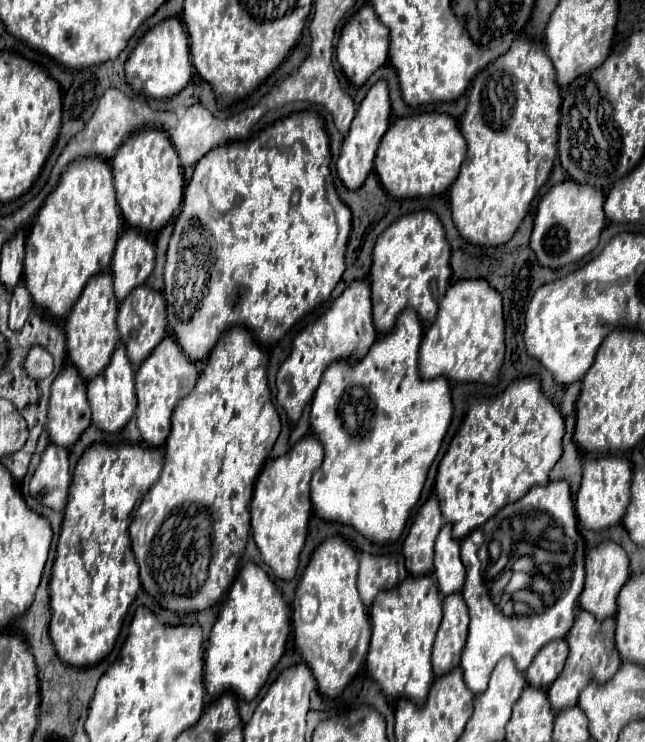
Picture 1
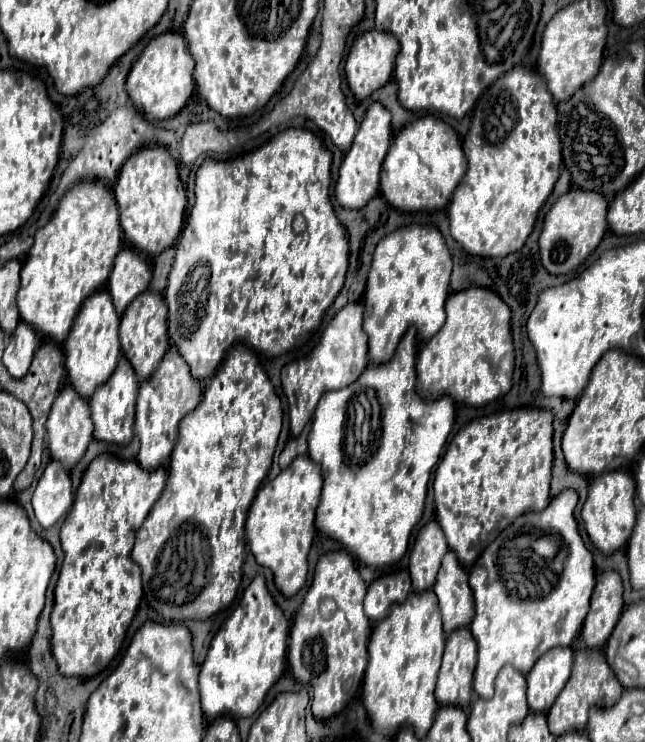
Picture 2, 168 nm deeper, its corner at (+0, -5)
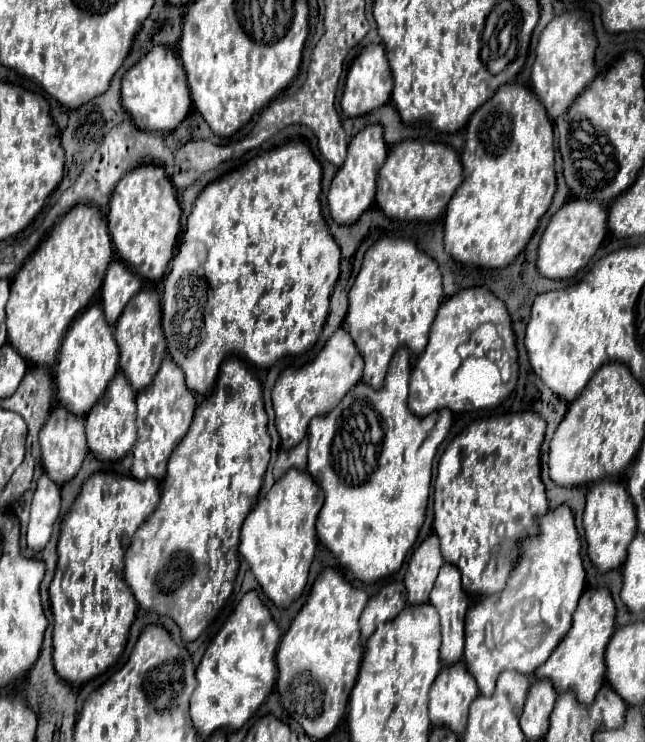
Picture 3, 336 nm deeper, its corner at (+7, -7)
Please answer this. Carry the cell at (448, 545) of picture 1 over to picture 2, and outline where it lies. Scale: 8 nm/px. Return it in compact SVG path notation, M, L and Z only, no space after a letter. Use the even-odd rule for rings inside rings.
M451 550L441 562L433 590L439 600L445 632L449 634L455 628L469 626L473 618L473 592L467 584L467 570Z

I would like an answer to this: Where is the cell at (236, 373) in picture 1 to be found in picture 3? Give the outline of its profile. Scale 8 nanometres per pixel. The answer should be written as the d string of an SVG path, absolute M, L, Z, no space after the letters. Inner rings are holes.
M228 358L222 368L220 368L220 376L218 376L218 382L216 382L216 388L212 390L212 394L196 408L196 414L194 414L194 422L190 426L190 430L186 432L186 436L182 438L182 442L174 448L174 452L170 454L170 460L168 460L168 474L162 482L162 500L158 504L158 508L154 510L154 514L136 530L132 542L130 542L130 548L126 550L126 566L124 566L124 580L126 584L130 586L130 590L134 592L138 604L144 608L144 610L150 610L150 612L156 612L160 616L170 616L180 632L182 632L182 638L184 642L192 642L196 640L204 630L206 626L216 618L216 614L220 612L220 608L224 606L224 602L228 600L228 596L232 594L232 588L234 588L234 580L236 580L236 574L238 574L238 542L240 542L240 528L242 528L242 522L244 518L248 516L248 512L252 510L252 504L256 502L258 498L258 492L262 488L262 480L264 480L264 474L266 474L266 466L268 466L268 460L270 460L270 434L268 434L268 428L266 428L266 410L264 410L264 402L262 402L262 386L258 382L258 378L250 372L250 366L248 362L244 362L242 358Z

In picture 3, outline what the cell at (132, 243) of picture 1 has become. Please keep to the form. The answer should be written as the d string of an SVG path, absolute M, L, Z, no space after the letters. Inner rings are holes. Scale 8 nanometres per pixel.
M114 260L108 266L102 286L102 310L110 326L116 324L124 306L130 302L134 294L138 294L140 286L140 278L130 268L126 268L124 262Z

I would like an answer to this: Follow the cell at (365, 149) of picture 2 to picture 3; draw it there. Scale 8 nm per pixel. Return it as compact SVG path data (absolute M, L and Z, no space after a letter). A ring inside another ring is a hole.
M370 124L362 132L358 132L352 142L348 144L348 156L338 174L332 180L330 192L328 192L328 204L330 204L330 214L338 224L354 224L374 202L376 196L376 174L380 166L384 164L388 156L388 146L382 136L382 126L380 124Z

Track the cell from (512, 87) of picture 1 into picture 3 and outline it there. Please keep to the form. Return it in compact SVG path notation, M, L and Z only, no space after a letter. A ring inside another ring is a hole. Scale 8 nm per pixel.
M504 84L466 126L464 182L444 216L444 246L464 266L506 268L532 238L556 192L552 122L522 84Z

